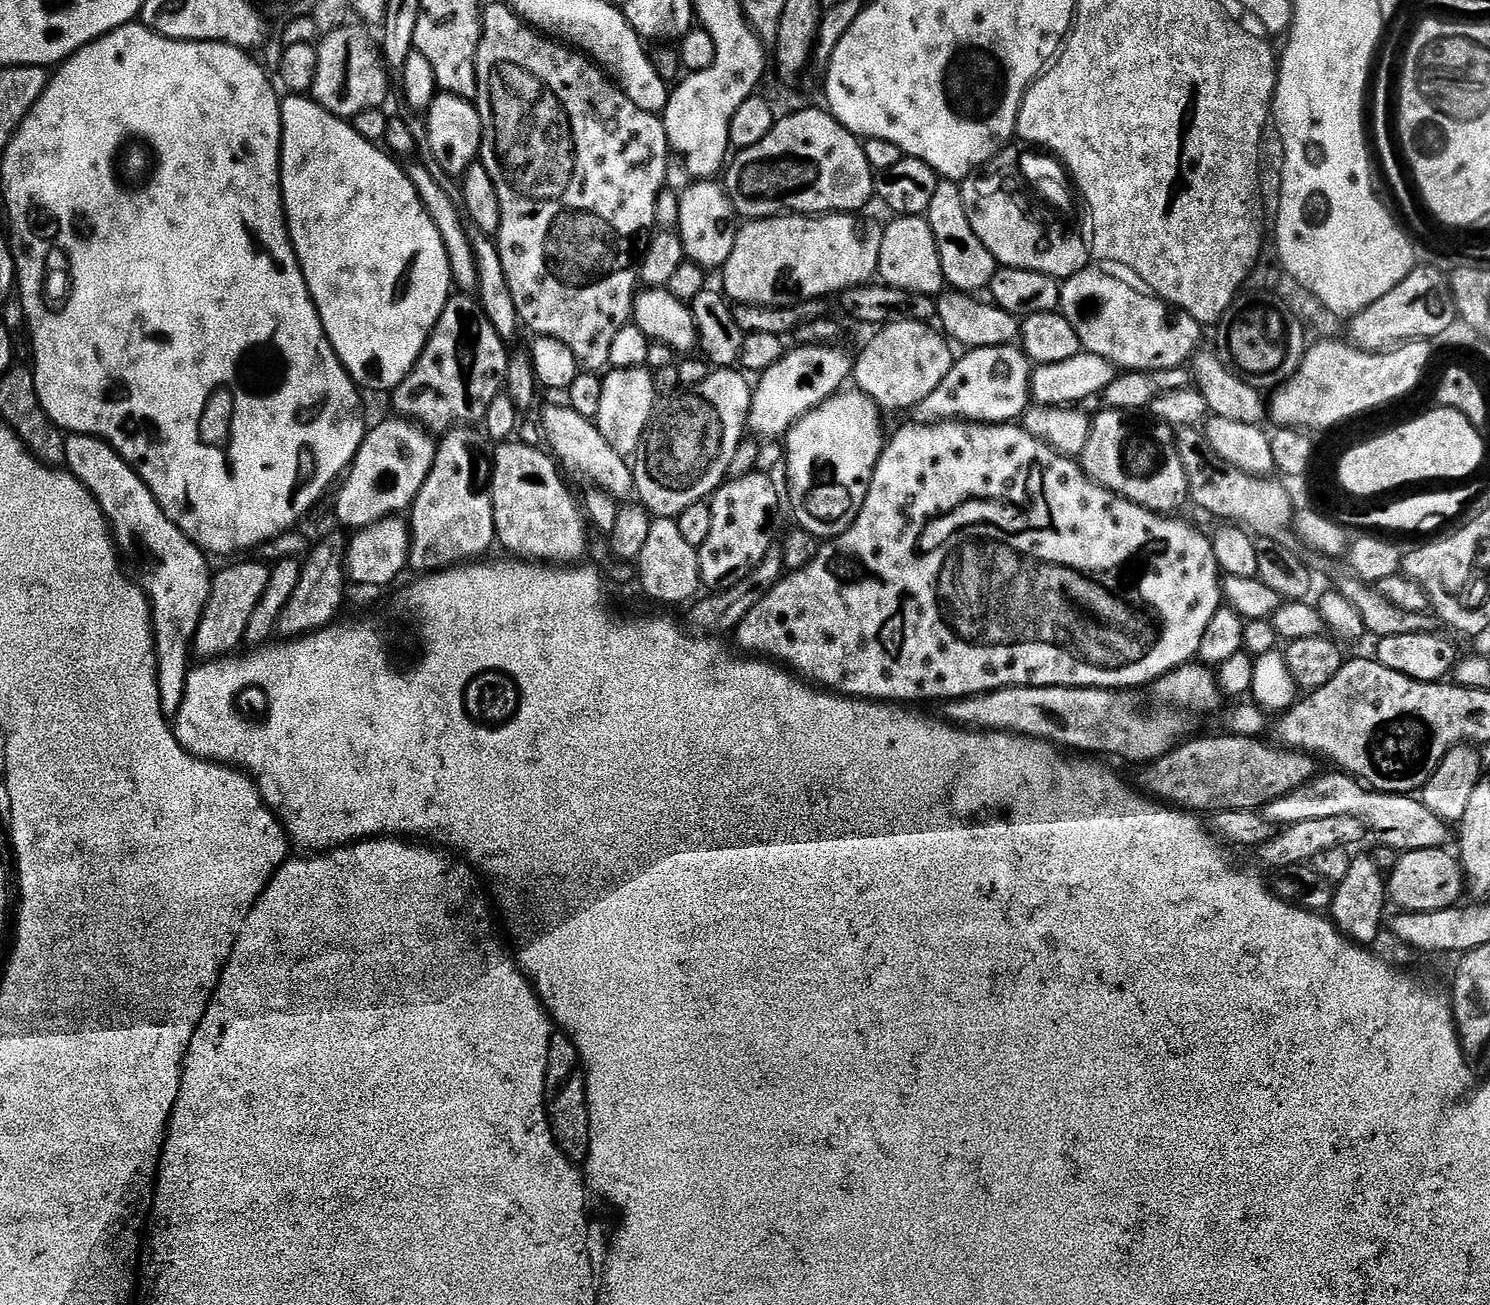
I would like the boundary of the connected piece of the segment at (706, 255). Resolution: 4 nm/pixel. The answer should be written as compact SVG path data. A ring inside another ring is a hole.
M708 178L692 182L680 196L680 209L676 212L676 220L680 223L678 235L684 247L685 257L705 270L723 269L730 256L730 250L734 248L738 231L737 225L732 225L732 200L723 187Z

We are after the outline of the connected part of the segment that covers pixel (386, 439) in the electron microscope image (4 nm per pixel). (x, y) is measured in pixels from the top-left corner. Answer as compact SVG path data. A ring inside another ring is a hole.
M403 418L395 419L384 420L373 428L371 425L365 431L362 446L339 485L336 516L344 520L345 529L359 530L388 516L407 513L430 474L437 441L421 425Z

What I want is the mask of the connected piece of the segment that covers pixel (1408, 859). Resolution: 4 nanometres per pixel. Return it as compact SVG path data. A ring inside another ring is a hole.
M1441 848L1414 850L1405 852L1395 857L1396 865L1392 868L1392 873L1388 872L1386 876L1387 899L1393 904L1396 903L1401 913L1428 912L1446 910L1461 903L1460 894L1466 890L1466 881L1464 872L1460 869L1459 859L1452 856L1448 850Z

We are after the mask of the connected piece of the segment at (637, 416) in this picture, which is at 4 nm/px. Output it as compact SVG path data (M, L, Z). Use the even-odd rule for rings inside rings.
M647 367L612 368L603 373L601 382L602 398L598 402L598 412L594 421L596 428L614 446L621 456L633 455L642 438L642 430L646 430L646 422L650 418L652 408L658 399L658 389L653 373Z

